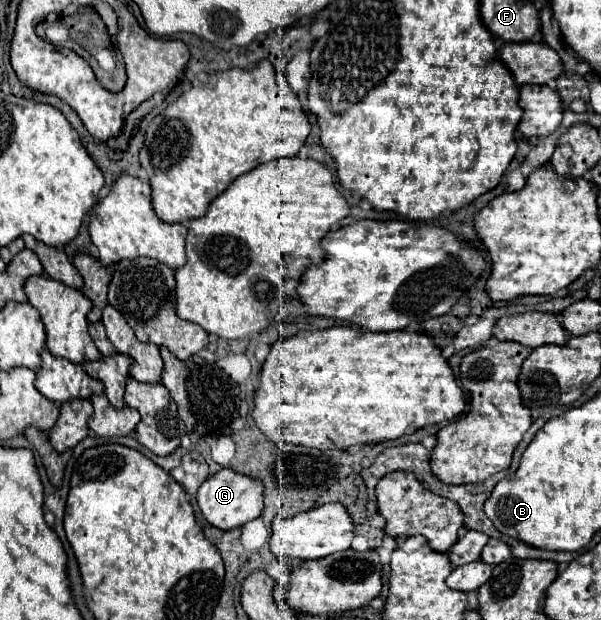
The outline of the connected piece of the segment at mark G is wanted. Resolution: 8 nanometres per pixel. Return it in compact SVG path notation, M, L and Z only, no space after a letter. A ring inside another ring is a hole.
M223 468L209 476L197 490L197 504L201 508L201 514L205 520L219 528L219 530L231 530L239 528L249 520L259 518L263 510L263 486L261 482L253 482L253 478L245 478L229 468Z

